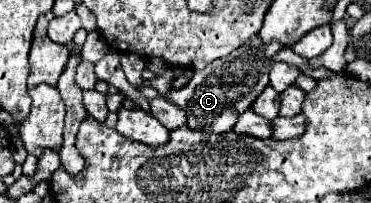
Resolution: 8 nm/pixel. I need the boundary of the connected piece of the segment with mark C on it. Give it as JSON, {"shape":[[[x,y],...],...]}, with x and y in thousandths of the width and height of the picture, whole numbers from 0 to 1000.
{"shape":[[[695,172],[679,182],[663,222],[625,251],[615,281],[555,320],[544,350],[523,350],[518,399],[480,448],[453,458],[458,498],[491,527],[507,567],[507,626],[518,645],[550,655],[615,655],[620,626],[636,606],[636,576],[674,537],[679,498],[722,429],[728,340],[739,310],[739,271],[771,241],[755,202],[712,212]]]}

